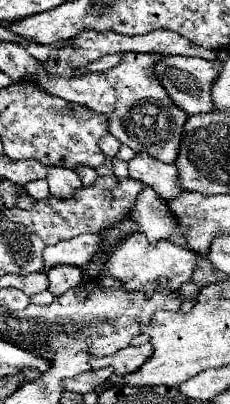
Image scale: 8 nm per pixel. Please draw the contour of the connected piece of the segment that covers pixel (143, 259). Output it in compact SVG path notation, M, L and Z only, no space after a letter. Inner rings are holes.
M131 234L127 236L119 248L115 248L115 252L111 254L111 258L107 260L107 268L101 274L103 284L105 286L113 286L113 280L119 280L121 284L125 284L129 290L139 290L143 288L145 292L153 292L153 288L157 286L157 280L161 276L169 278L169 288L179 288L183 282L191 280L191 274L197 268L197 260L201 256L195 250L189 250L185 246L177 246L169 240L159 240L155 244L151 244L143 234Z

